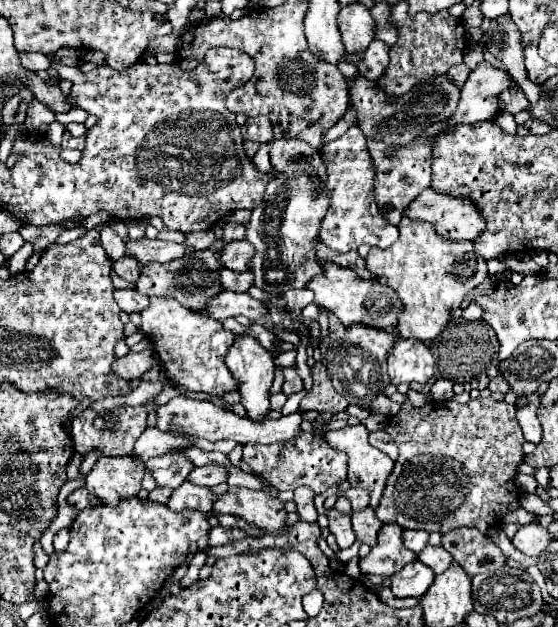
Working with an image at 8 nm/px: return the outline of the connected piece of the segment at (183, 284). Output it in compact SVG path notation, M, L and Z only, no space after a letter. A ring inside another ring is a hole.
M217 239L211 247L197 251L193 257L183 257L179 261L169 261L169 263L149 263L141 269L141 277L135 289L147 297L179 299L179 303L187 305L187 309L193 309L201 317L207 317L207 313L203 313L203 301L207 301L207 297L213 297L215 293L223 293L223 287L219 285L219 269L223 265L217 259L225 245L227 245L225 241Z

